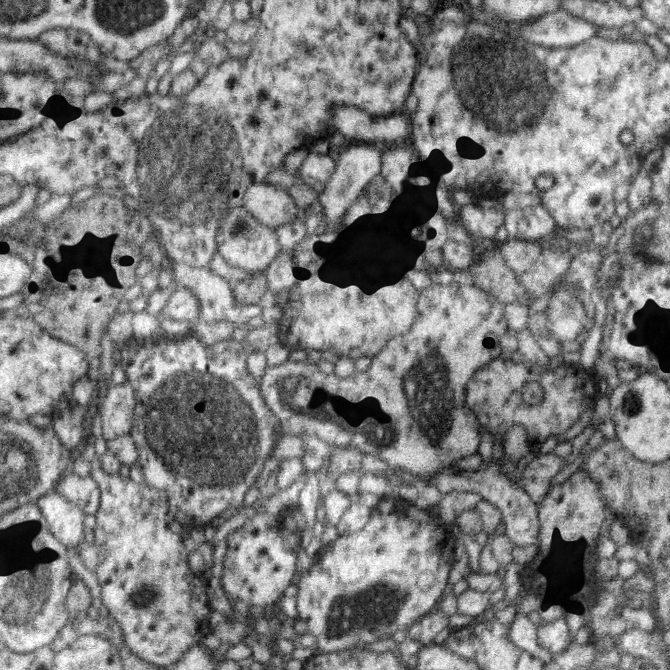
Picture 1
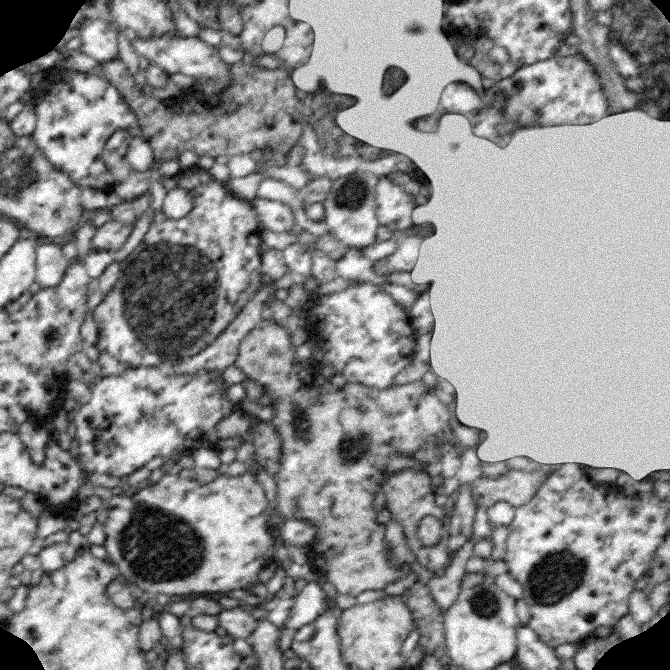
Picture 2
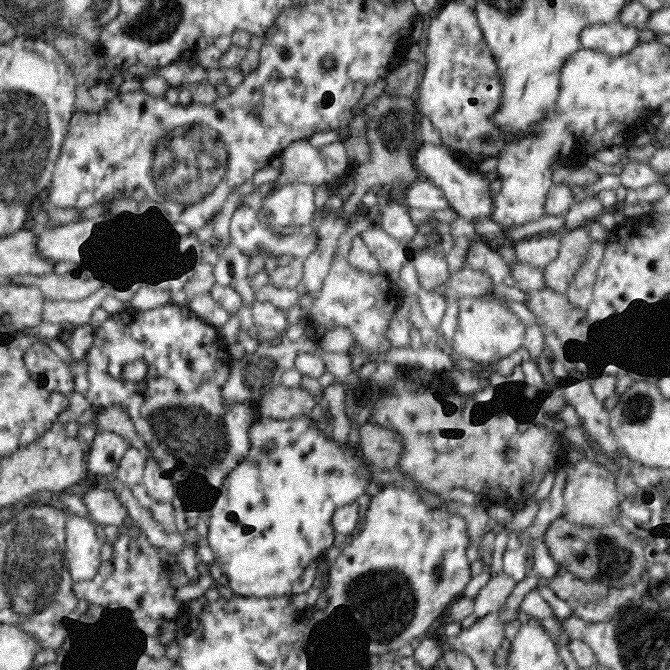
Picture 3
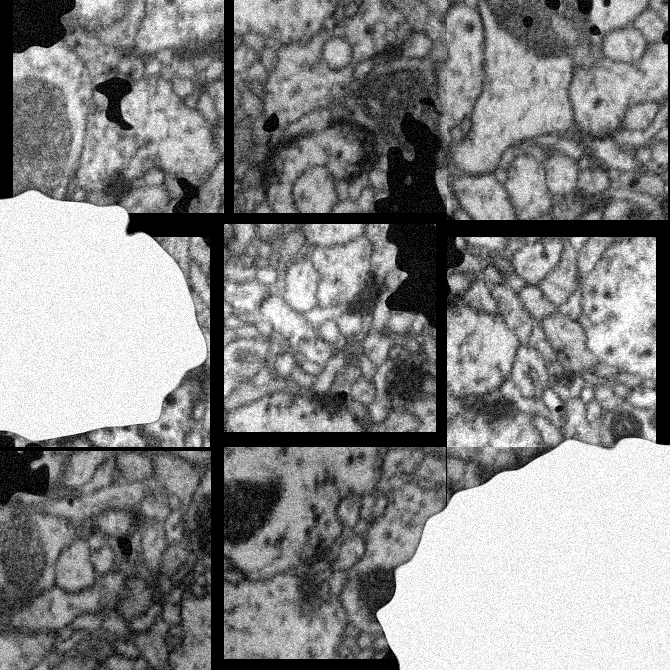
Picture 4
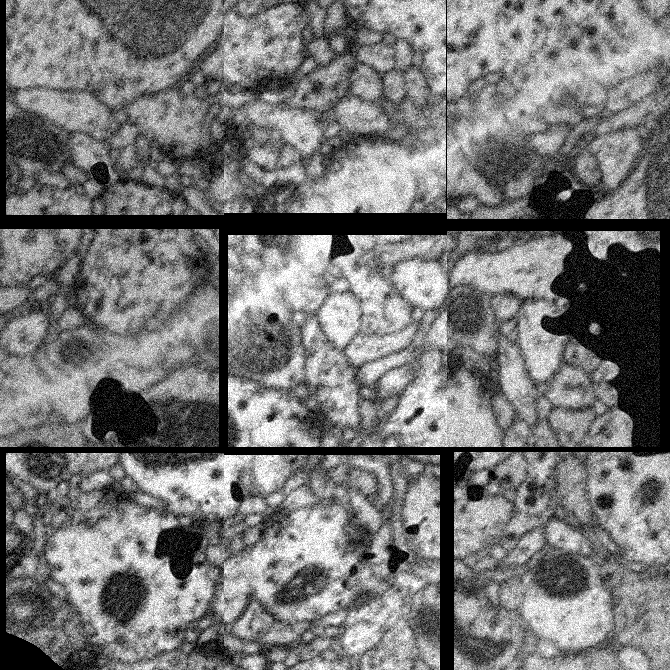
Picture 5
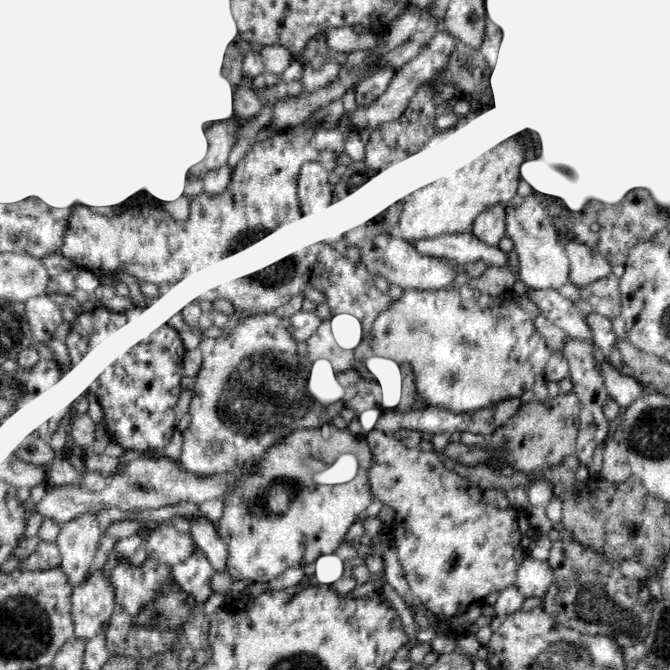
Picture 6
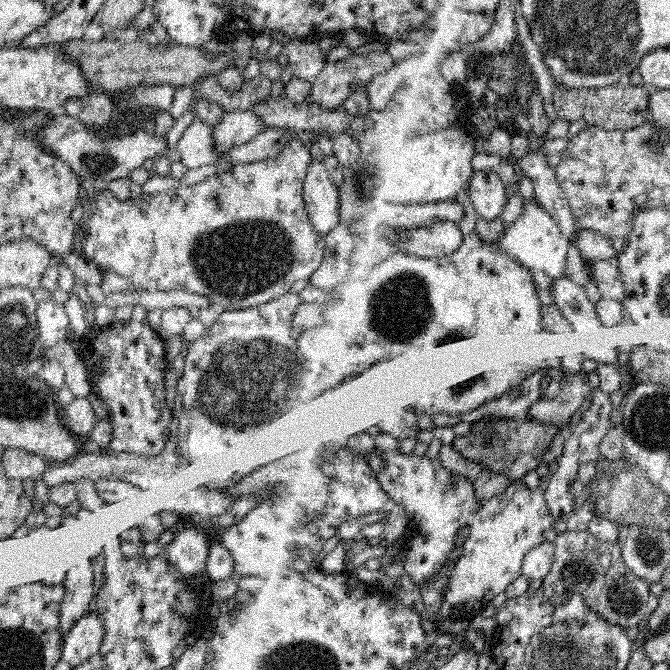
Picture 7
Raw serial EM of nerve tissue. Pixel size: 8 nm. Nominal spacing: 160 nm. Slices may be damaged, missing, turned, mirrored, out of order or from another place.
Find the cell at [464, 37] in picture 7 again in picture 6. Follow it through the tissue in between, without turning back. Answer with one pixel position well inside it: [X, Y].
[246, 239]

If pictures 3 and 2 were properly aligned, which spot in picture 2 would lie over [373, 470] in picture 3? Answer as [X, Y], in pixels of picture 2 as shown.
[260, 454]

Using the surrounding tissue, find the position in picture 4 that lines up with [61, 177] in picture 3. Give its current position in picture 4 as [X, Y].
[74, 167]

